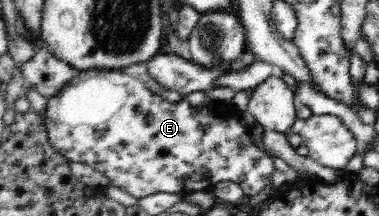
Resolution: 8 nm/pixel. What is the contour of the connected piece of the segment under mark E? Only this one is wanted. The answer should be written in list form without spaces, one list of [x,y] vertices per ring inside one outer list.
[[[92,68],[78,72],[76,77],[73,77],[58,93],[54,93],[52,97],[46,97],[45,111],[41,114],[44,118],[44,126],[48,132],[48,141],[52,150],[61,153],[67,165],[74,163],[82,163],[88,165],[94,170],[102,172],[109,177],[109,180],[116,187],[126,193],[130,193],[132,197],[140,199],[146,195],[154,195],[154,193],[177,193],[180,195],[190,194],[191,192],[200,190],[212,189],[216,183],[220,181],[234,181],[243,189],[246,196],[253,196],[260,193],[266,185],[270,185],[272,176],[276,170],[274,161],[265,152],[262,152],[254,143],[250,141],[248,131],[250,128],[243,127],[238,119],[239,111],[232,105],[231,102],[211,103],[207,102],[204,105],[192,106],[188,101],[180,100],[179,102],[171,103],[164,100],[162,96],[152,94],[144,85],[144,80],[138,79],[137,76],[128,75],[122,70],[108,70]]]

